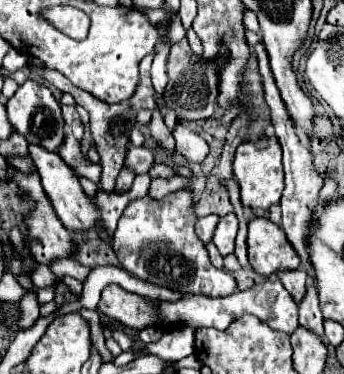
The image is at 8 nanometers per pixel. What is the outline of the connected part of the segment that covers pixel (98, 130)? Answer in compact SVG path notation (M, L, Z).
M28 64L30 70L38 72L44 80L48 80L50 84L54 84L58 90L62 92L70 92L74 96L74 100L84 106L88 112L90 112L90 132L92 132L92 140L94 140L94 146L100 154L100 166L102 166L102 176L100 176L100 188L104 192L112 192L114 190L114 180L122 168L122 160L126 156L126 148L128 148L128 134L132 130L132 118L136 118L136 114L132 112L132 108L126 104L126 102L120 102L120 104L106 104L98 98L94 98L92 94L76 88L66 76L62 76L60 72L56 70L50 70L50 68L40 68L36 64Z

